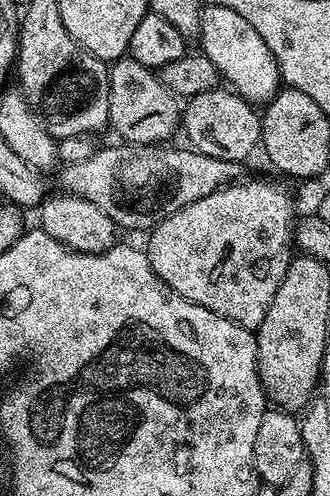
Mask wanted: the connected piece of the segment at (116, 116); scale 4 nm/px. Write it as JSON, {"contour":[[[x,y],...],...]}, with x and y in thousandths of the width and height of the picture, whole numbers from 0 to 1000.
{"contour":[[[397,115],[358,117],[330,133],[330,254],[358,270],[364,284],[409,294],[470,294],[515,284],[524,268],[539,268],[555,222],[539,200],[503,177],[485,155],[448,133],[421,129]]]}

